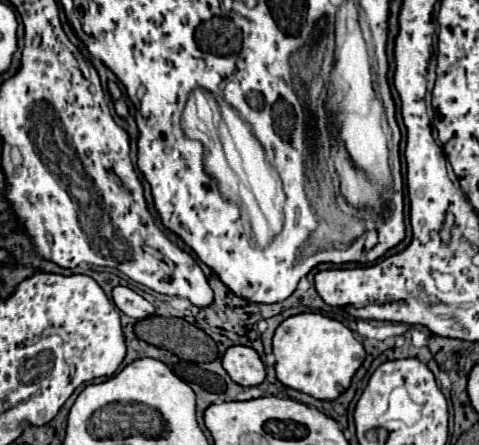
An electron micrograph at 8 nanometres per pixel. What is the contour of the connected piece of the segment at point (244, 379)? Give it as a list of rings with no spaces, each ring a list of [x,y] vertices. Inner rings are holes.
[[[231,345],[223,355],[223,367],[229,377],[243,387],[259,385],[265,379],[265,365],[249,345]]]

